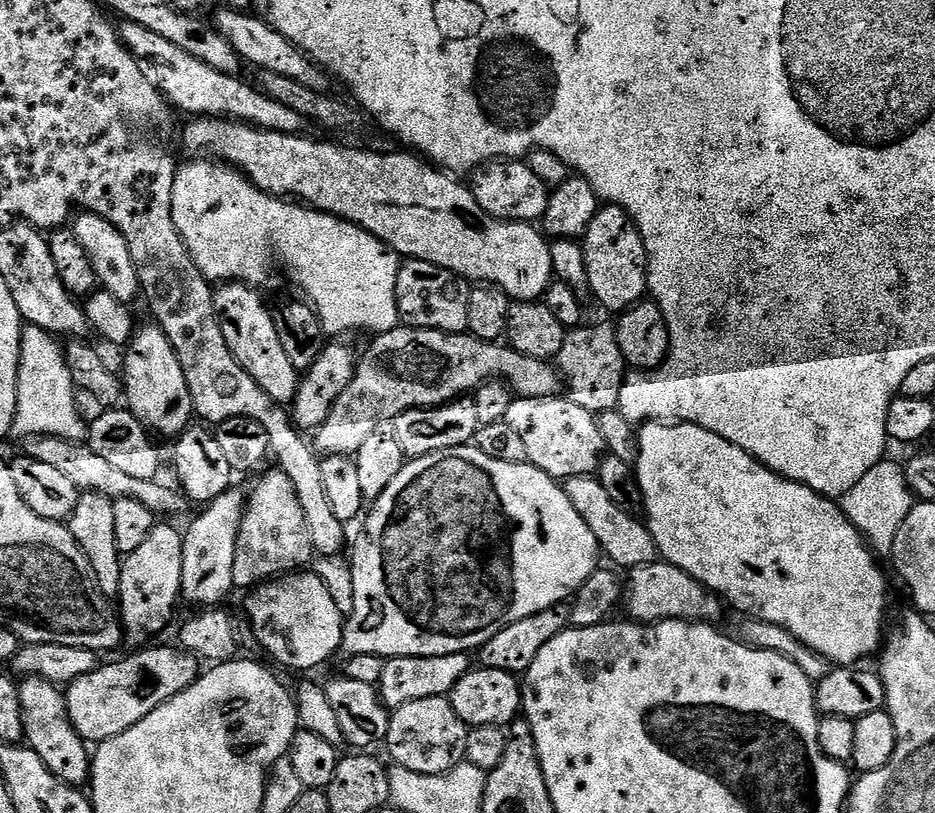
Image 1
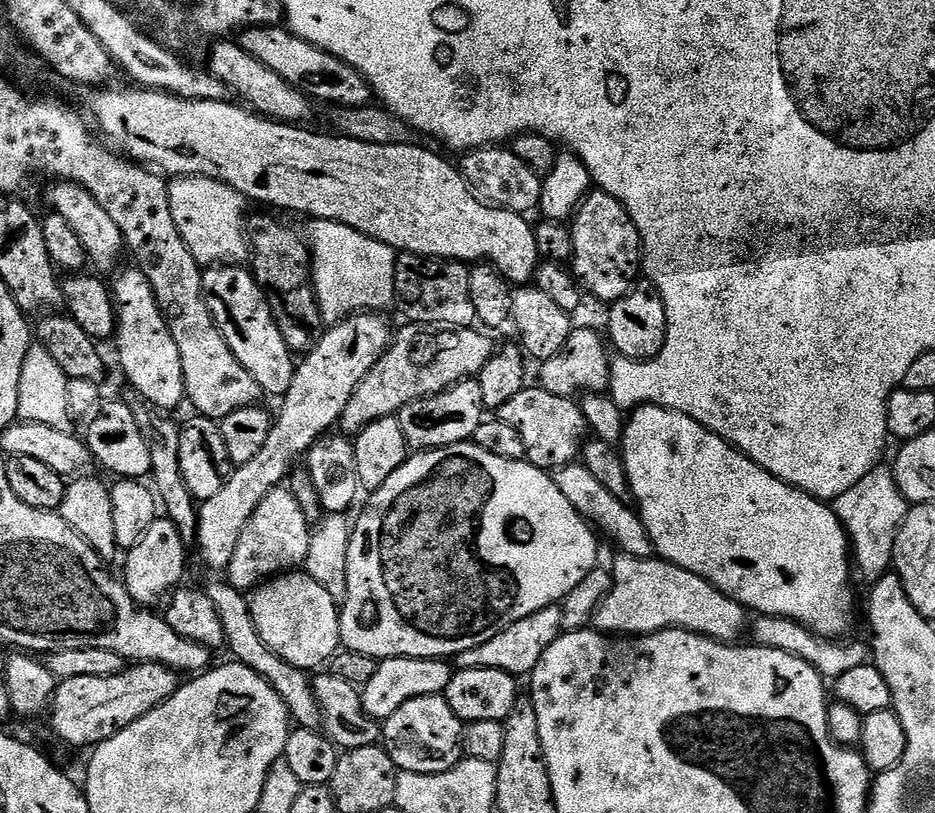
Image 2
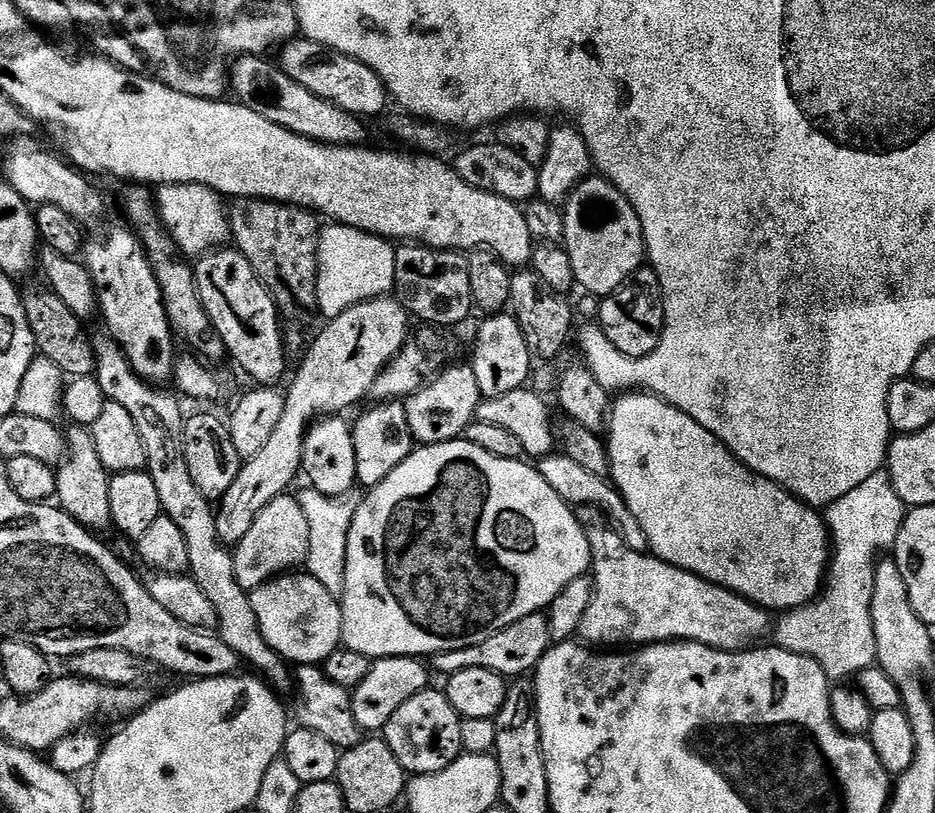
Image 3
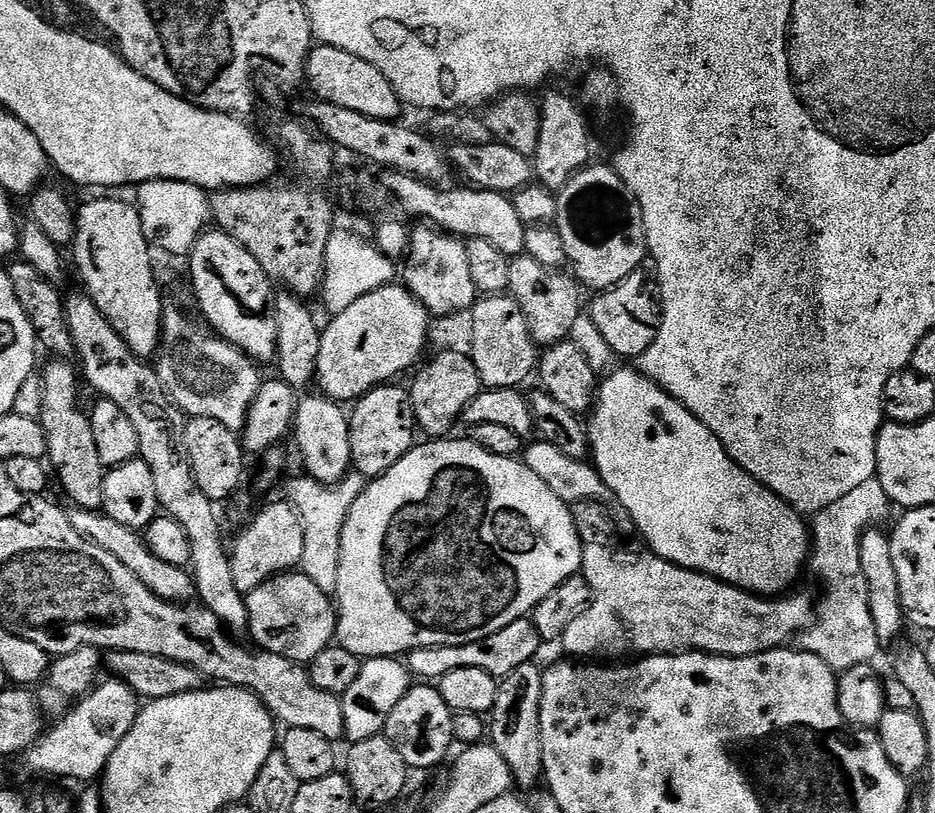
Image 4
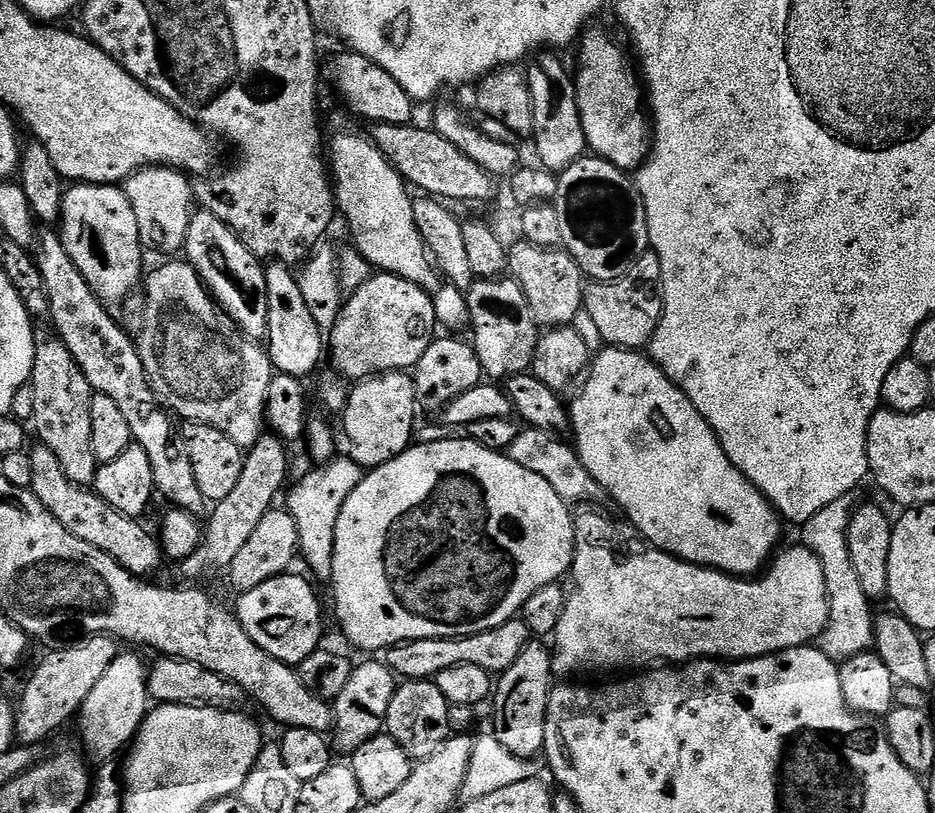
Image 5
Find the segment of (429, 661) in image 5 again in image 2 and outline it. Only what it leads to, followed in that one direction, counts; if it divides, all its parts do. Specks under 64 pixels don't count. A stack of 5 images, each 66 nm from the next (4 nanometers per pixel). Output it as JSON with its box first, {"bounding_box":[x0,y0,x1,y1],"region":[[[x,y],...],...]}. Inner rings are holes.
{"bounding_box":[454,604,563,678],"region":[[[551,604],[534,614],[526,614],[526,618],[518,618],[518,622],[514,622],[514,626],[506,626],[502,634],[494,634],[490,642],[482,642],[482,646],[466,650],[461,656],[455,657],[454,664],[457,669],[485,668],[502,670],[517,678],[527,677],[538,666],[542,654],[550,650],[550,646],[563,632],[560,604]]]}

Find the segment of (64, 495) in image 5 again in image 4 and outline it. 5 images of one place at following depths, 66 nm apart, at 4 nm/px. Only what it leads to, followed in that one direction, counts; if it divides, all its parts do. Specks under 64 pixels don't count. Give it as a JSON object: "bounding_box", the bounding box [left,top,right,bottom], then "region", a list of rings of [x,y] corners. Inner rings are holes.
{"bounding_box":[68,507,196,605],"region":[[[73,507],[68,512],[68,517],[70,526],[74,526],[78,534],[102,546],[106,554],[114,554],[114,558],[118,558],[118,562],[122,562],[122,566],[126,566],[126,570],[130,570],[130,574],[134,574],[134,578],[138,578],[138,582],[142,582],[142,586],[146,586],[146,590],[150,590],[158,598],[169,600],[172,604],[187,605],[191,601],[188,599],[196,596],[196,585],[191,575],[185,569],[170,566],[170,562],[162,562],[162,558],[158,558],[154,550],[150,550],[150,546],[137,529],[127,528],[119,522],[114,522],[114,518],[105,516],[100,510],[91,512],[85,508]]]}

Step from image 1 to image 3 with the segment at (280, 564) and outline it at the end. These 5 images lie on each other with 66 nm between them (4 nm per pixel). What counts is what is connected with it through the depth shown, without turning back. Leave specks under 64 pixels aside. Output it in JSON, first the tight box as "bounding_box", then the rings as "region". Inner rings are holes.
{"bounding_box":[235,494,310,590],"region":[[[285,494],[274,498],[254,518],[250,530],[246,530],[246,538],[235,545],[236,577],[242,587],[249,590],[275,580],[277,576],[287,573],[305,563],[310,546],[310,528],[306,522],[306,514],[302,514],[302,506],[295,495]]]}

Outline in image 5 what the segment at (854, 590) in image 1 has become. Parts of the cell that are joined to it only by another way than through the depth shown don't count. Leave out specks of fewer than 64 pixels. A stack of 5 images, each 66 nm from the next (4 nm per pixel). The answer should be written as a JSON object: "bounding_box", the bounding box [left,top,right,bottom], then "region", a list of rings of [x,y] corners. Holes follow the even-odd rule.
{"bounding_box":[570,346,782,578],"region":[[[611,346],[605,347],[603,351],[593,359],[590,365],[590,371],[587,373],[583,383],[579,385],[575,395],[576,394],[577,396],[573,398],[572,404],[570,400],[570,415],[572,418],[574,447],[576,453],[580,456],[582,466],[586,466],[586,470],[590,470],[590,474],[601,484],[605,493],[607,493],[611,499],[612,496],[616,499],[617,506],[628,515],[628,517],[626,517],[627,523],[631,525],[643,539],[647,540],[653,548],[661,548],[664,552],[668,552],[672,556],[677,556],[679,560],[685,560],[687,564],[701,564],[703,568],[714,568],[717,572],[726,572],[730,576],[738,576],[741,578],[755,577],[757,573],[773,559],[774,553],[777,551],[776,543],[780,540],[780,524],[782,525],[780,513],[777,512],[771,502],[736,469],[734,462],[730,462],[730,458],[726,458],[726,450],[722,450],[722,446],[718,442],[714,430],[710,430],[706,418],[702,418],[702,414],[698,414],[698,410],[694,410],[694,402],[690,402],[687,394],[656,365],[651,355],[645,354],[640,350],[614,348]]]}

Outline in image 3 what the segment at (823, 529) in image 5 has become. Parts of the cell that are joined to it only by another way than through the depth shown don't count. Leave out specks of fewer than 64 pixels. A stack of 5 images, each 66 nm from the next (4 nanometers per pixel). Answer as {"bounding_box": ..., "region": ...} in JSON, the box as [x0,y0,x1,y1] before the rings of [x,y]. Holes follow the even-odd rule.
{"bounding_box":[775,470,906,682],"region":[[[881,470],[870,474],[866,482],[854,486],[850,494],[842,494],[838,502],[829,504],[826,509],[826,523],[830,537],[830,563],[822,585],[822,595],[810,604],[801,608],[790,608],[783,613],[780,621],[775,621],[775,647],[784,648],[799,656],[810,658],[822,666],[822,670],[832,682],[848,682],[859,677],[862,670],[876,664],[876,643],[874,642],[874,618],[870,614],[870,606],[874,602],[874,570],[882,554],[895,549],[896,539],[902,530],[902,522],[906,515],[906,505],[898,492],[894,490],[887,471]]]}

